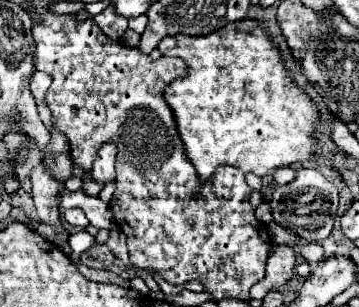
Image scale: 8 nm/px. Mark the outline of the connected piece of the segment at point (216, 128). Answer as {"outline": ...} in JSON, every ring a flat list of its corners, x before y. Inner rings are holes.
{"outline":[[246,17,238,23,228,23,210,35,166,37,160,43,160,51,162,55,182,57,190,67,184,79,166,87,164,97,174,109,186,155,190,155,200,177,208,179,218,165,232,165,244,173,250,171,264,177,278,167,306,163,320,153,320,111,306,91,290,77,290,69,284,65,280,49,272,43,262,21]]}

